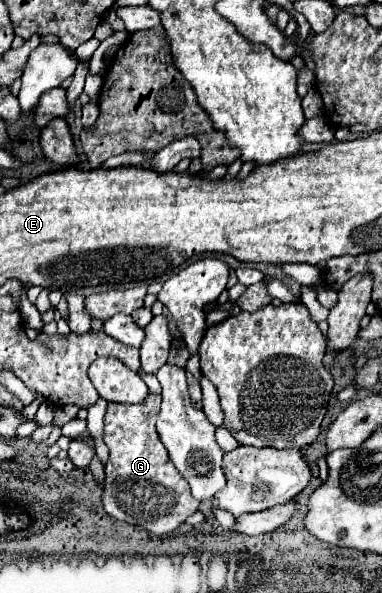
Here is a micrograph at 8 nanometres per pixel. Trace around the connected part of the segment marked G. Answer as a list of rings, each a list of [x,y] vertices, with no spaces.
[[[149,394],[141,404],[109,402],[105,412],[105,444],[109,448],[109,462],[105,466],[107,482],[103,492],[105,512],[111,518],[141,526],[153,536],[167,534],[195,514],[199,500],[191,496],[185,478],[173,468],[167,450],[157,434],[157,414],[161,396]]]

